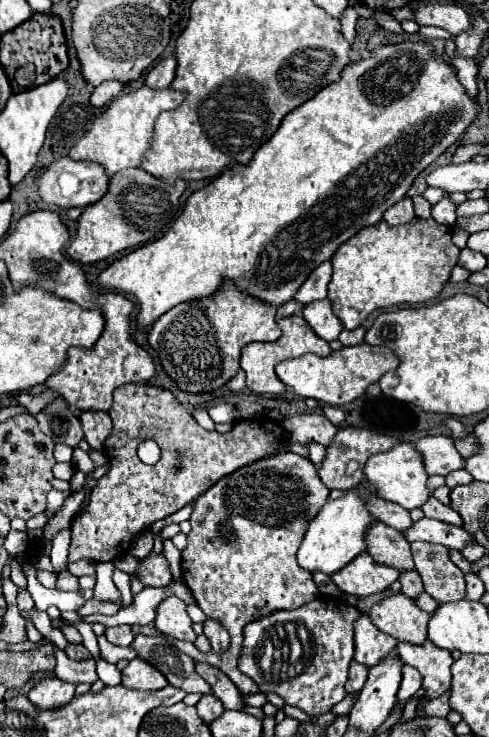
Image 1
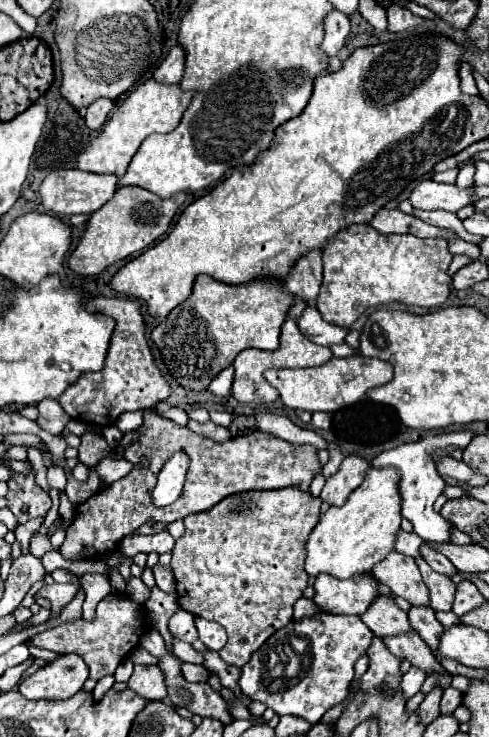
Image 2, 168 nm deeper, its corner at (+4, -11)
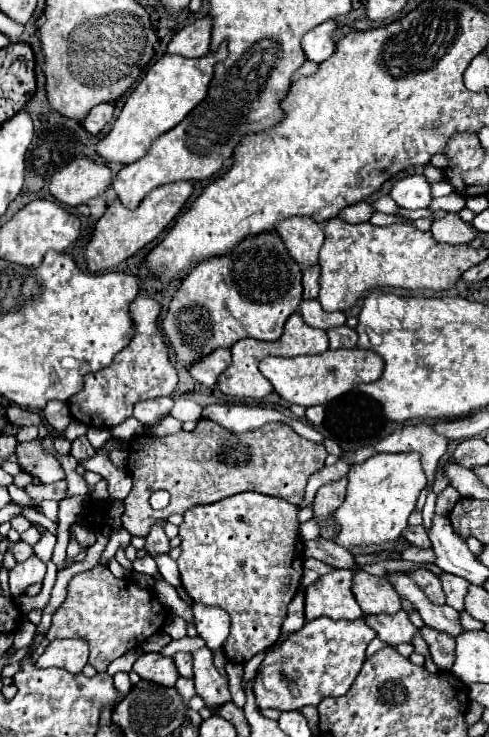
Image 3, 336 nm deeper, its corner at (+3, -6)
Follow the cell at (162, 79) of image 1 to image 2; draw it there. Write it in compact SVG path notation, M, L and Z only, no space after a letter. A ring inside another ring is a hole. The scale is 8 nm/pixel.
M174 46L162 64L154 70L154 80L160 84L178 84L184 74L184 54L180 46Z

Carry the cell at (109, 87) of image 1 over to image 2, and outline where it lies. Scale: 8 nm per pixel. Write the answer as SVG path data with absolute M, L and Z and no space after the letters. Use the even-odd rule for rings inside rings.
M100 98L100 100L92 102L92 104L86 108L86 116L84 116L86 126L92 128L92 130L102 128L102 124L106 122L108 114L112 112L112 108L114 108L114 102L108 100L108 98Z

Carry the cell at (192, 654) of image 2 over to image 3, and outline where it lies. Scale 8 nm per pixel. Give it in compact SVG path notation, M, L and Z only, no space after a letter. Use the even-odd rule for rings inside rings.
M203 647L193 653L193 669L195 669L195 691L205 701L205 707L213 713L227 701L231 701L231 693L227 687L227 679L215 669L213 653Z

